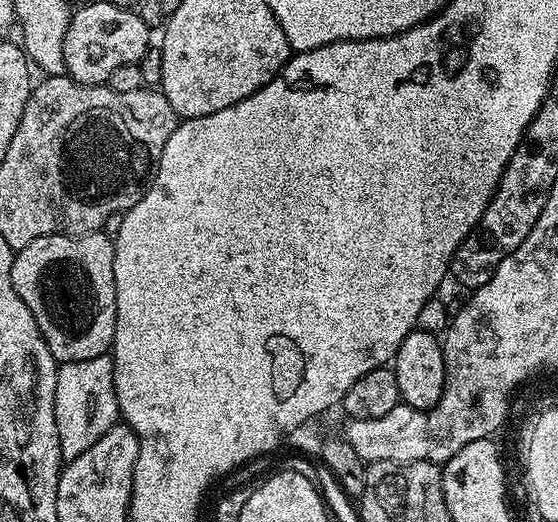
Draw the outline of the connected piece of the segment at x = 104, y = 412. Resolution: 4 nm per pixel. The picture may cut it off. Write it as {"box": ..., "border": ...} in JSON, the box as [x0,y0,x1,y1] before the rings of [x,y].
{"box":[55,355,121,462],"border":[[[104,355],[88,361],[69,361],[58,366],[57,387],[55,388],[55,418],[57,435],[61,439],[61,451],[64,462],[89,451],[105,431],[109,431],[120,420],[121,414],[113,371],[115,362]]]}

